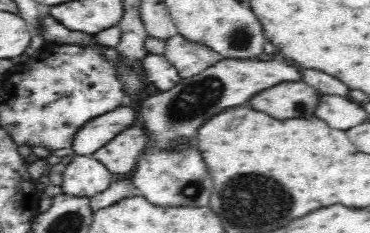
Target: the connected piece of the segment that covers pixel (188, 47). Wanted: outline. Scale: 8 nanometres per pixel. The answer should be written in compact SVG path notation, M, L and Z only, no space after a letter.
M180 34L166 40L164 54L180 80L194 77L221 60L220 55L212 53L209 47L186 41Z

